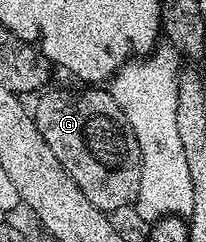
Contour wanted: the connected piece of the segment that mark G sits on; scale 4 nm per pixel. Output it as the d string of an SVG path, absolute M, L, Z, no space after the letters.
M99 86L80 89L80 92L44 91L33 104L37 130L41 130L41 138L57 154L57 162L69 170L69 178L81 186L81 194L93 206L108 214L115 214L118 208L130 209L141 190L141 150L137 138L110 91Z

